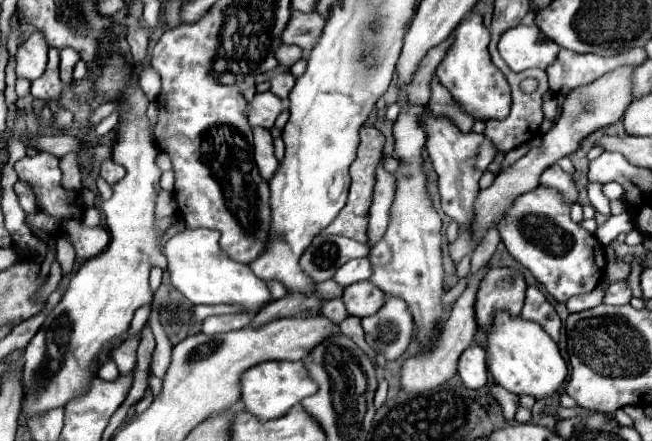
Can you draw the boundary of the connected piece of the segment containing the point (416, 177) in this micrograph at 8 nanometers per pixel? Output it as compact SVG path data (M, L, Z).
M409 107L409 111L401 109L395 127L395 155L401 157L401 167L397 169L397 203L393 203L393 227L385 233L385 239L371 249L369 261L375 287L381 287L383 293L401 297L419 327L419 341L429 345L431 341L431 327L443 317L443 267L441 267L441 219L433 209L427 191L425 191L425 175L423 175L423 161L421 151L425 147L425 131L421 125L421 113L425 107Z

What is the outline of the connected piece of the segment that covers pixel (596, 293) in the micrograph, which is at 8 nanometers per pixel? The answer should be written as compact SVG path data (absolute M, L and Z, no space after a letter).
M597 285L589 295L571 297L571 299L565 303L565 305L567 305L567 311L569 311L569 313L579 313L579 311L597 307L597 305L601 305L603 295L605 295L605 289L601 289L601 285Z

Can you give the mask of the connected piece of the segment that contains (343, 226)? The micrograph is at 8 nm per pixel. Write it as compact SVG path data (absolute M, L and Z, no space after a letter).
M369 125L361 127L359 137L361 137L361 143L357 147L357 157L355 157L355 161L351 165L349 199L347 199L345 207L341 209L341 213L337 215L337 219L329 227L325 227L321 233L343 235L343 237L349 237L349 239L357 239L361 243L367 243L367 239L365 239L365 215L369 211L369 203L371 203L371 195L373 195L373 183L375 183L373 171L375 171L375 167L377 167L377 163L379 163L379 159L383 155L383 143L385 143L385 139L383 139L383 135L381 135L379 129L369 127Z

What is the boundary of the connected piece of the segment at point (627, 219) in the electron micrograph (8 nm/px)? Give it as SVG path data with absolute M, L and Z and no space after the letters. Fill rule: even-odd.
M621 213L617 217L609 217L601 227L597 227L595 237L603 243L609 245L613 239L617 239L619 233L629 233L633 229L633 221L631 221L631 213Z

